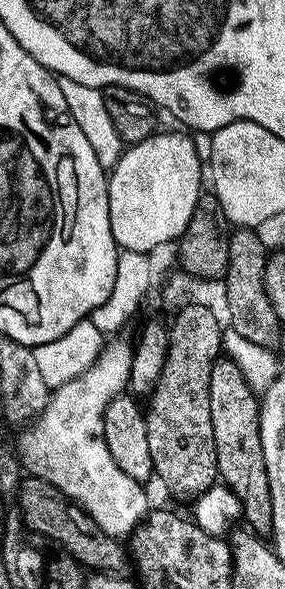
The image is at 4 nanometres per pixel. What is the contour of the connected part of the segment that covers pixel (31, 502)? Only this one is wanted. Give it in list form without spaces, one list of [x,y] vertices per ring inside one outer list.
[[[28,477],[21,482],[18,488],[18,500],[22,523],[25,528],[37,531],[48,539],[53,539],[63,550],[68,551],[85,568],[93,572],[120,573],[126,567],[126,551],[119,547],[113,536],[106,534],[95,521],[84,514],[83,507],[73,505],[55,487],[44,479]]]

